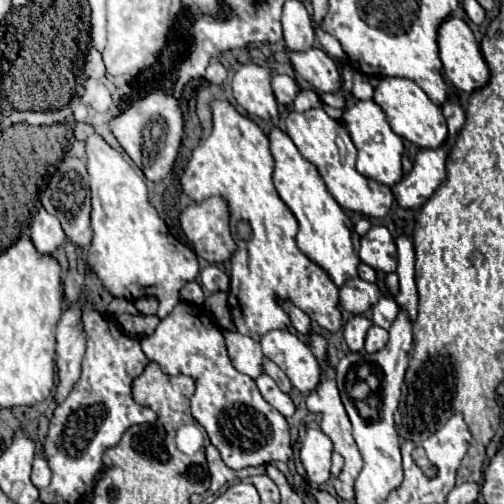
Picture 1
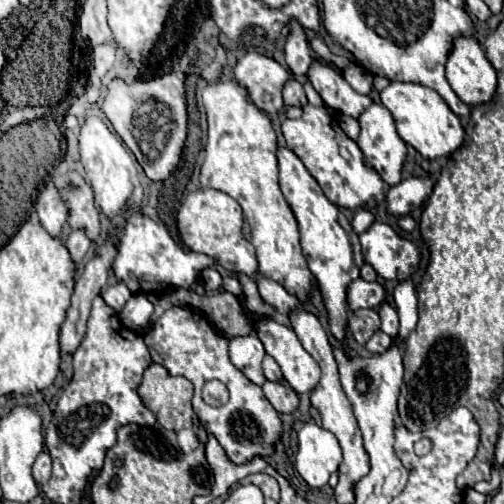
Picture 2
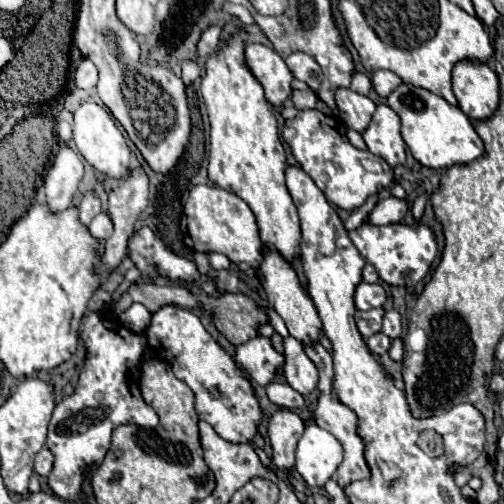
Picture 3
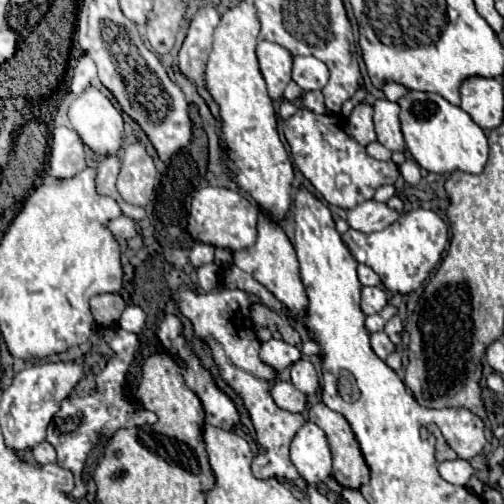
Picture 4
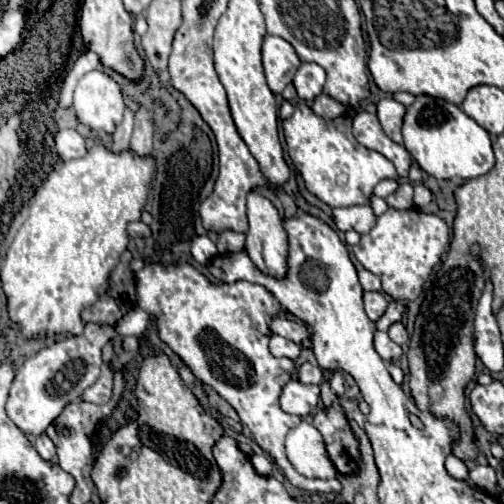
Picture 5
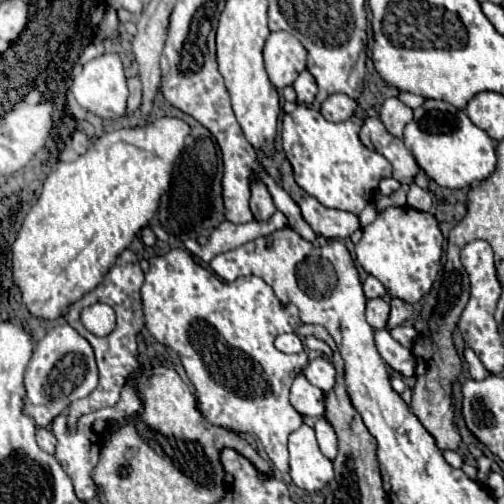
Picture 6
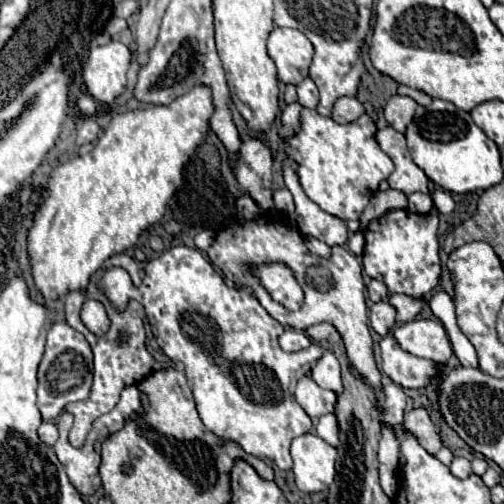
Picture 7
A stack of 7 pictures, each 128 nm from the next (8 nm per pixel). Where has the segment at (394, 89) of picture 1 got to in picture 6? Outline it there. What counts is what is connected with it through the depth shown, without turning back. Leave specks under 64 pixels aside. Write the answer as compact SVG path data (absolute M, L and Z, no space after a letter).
M426 100L414 110L412 122L404 128L404 144L414 154L418 166L444 188L466 188L474 182L482 182L496 168L496 142L468 118L466 110L458 110L456 106L442 100Z

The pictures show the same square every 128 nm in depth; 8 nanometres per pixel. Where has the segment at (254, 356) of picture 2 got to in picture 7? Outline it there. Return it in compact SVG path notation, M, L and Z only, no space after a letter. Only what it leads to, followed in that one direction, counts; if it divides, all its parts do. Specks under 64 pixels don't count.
M286 328L284 334L280 336L280 348L284 352L298 352L298 350L308 348L310 344L312 344L310 338L304 332L298 332L294 328Z

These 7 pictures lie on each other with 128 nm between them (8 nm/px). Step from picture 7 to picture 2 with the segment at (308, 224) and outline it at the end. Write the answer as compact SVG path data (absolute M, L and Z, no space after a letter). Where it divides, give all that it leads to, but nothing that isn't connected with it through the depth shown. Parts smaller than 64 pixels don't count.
M410 176L400 184L392 186L388 192L388 212L394 216L406 216L418 210L426 198L432 194L434 176Z

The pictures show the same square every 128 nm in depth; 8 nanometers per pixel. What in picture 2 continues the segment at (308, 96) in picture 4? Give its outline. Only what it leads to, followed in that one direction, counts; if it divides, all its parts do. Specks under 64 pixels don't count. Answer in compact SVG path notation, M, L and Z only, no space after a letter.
M288 80L284 84L284 90L282 90L282 96L284 96L284 104L286 106L306 106L308 100L306 100L306 94L304 94L304 86L298 82L298 80Z

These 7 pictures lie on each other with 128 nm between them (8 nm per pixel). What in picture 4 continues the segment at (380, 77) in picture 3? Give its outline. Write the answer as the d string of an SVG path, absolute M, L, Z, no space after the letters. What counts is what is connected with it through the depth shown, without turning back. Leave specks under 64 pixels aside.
M386 82L386 84L382 86L382 92L384 92L384 96L386 96L390 102L396 102L400 96L404 96L406 88L404 88L402 84L398 84L398 82Z

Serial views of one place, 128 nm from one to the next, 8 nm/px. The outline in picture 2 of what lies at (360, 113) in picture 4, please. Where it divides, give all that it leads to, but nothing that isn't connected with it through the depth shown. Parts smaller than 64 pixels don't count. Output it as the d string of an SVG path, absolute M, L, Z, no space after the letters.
M316 58L312 60L306 76L312 82L314 90L322 96L326 106L336 108L338 112L342 112L346 116L358 118L360 112L364 112L364 108L368 108L368 104L372 104L370 96L358 94L336 68L330 68L328 64L324 64Z

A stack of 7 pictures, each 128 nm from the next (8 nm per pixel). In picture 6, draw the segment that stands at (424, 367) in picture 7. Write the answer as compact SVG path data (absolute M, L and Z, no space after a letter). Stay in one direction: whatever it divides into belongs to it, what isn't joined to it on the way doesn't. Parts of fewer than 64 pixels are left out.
M378 330L376 332L376 348L380 352L380 356L386 360L386 364L390 364L396 372L400 372L402 376L414 376L414 356L408 348L404 348L402 344L398 344L388 330Z

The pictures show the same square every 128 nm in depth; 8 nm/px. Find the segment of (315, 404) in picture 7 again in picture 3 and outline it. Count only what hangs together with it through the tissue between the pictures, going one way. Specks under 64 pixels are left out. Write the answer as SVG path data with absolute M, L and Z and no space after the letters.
M270 382L266 386L268 398L278 406L286 410L298 410L304 406L302 394L298 394L294 388L290 388L286 382Z

